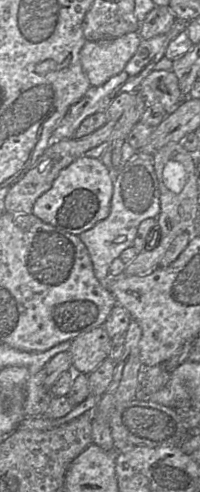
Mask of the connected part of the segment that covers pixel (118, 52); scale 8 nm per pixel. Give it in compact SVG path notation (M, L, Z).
M138 32L109 40L86 41L80 51L80 61L91 86L101 86L119 74L141 41Z

